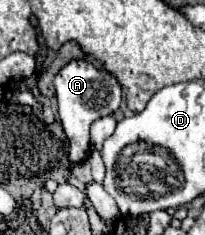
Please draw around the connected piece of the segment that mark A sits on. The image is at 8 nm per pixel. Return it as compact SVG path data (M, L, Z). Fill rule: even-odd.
M70 60L54 78L56 98L58 98L58 112L64 132L70 142L70 162L78 164L88 158L90 154L90 124L100 116L110 116L118 110L122 102L122 88L118 80L108 74L106 70L98 70L90 60Z

